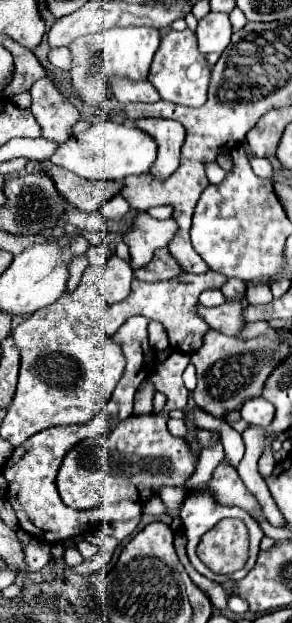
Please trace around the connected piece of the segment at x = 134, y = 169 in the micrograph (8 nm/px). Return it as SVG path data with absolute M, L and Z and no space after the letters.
M100 120L86 132L70 136L68 142L60 144L50 156L50 162L62 166L86 180L124 180L132 174L146 174L156 160L156 142L142 130L130 124L118 124L112 120Z

